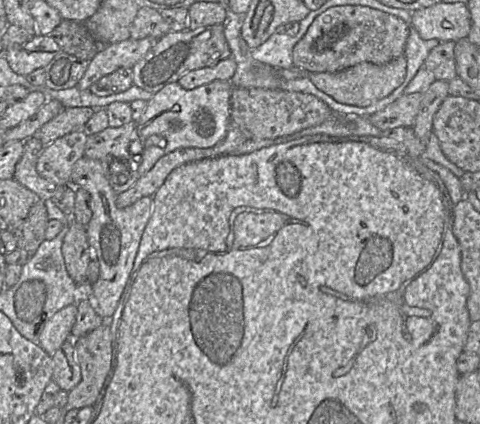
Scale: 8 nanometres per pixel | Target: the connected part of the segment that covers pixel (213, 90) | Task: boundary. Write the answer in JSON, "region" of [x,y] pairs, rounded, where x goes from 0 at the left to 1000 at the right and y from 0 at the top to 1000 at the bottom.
{"region":[[[446,189],[410,208],[388,212],[371,193],[346,200],[321,222],[283,290],[283,323],[298,342],[296,361],[275,373],[298,375],[288,392],[290,415],[302,413],[342,366],[373,349],[438,349],[463,333],[479,288],[481,191]]]}

